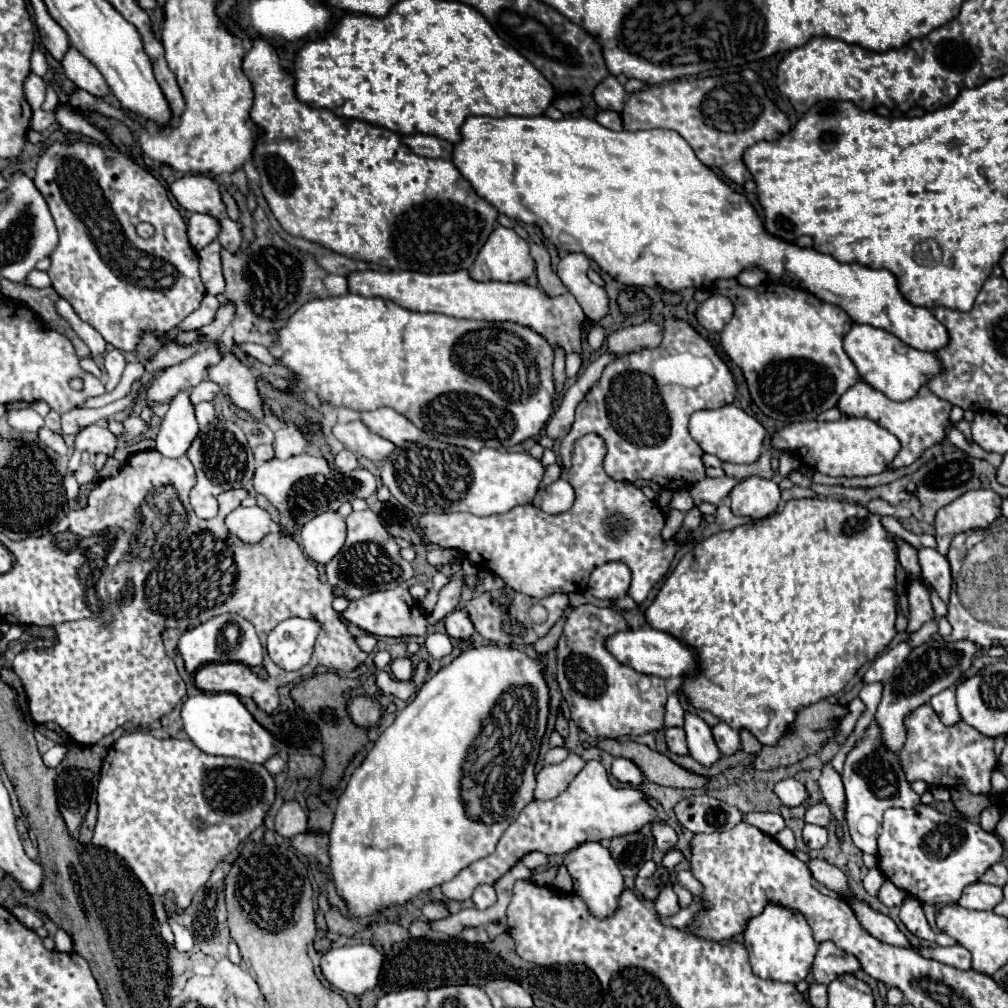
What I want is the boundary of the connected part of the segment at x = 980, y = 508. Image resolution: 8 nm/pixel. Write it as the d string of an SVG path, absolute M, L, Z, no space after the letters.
M970 490L962 494L960 498L952 500L948 506L940 508L936 514L936 540L938 540L938 552L946 556L950 547L950 540L956 534L976 530L976 528L988 528L998 516L1000 516L1000 504L1002 498L992 490Z

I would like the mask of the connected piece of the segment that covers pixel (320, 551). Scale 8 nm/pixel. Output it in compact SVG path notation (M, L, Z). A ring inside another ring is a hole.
M338 512L318 514L302 528L304 552L318 564L328 564L346 540L346 524Z

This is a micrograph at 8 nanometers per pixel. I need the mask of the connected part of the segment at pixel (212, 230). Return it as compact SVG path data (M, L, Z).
M190 214L188 220L188 240L190 240L190 246L198 252L202 250L206 244L210 244L220 228L218 228L218 220L212 218L212 216L206 216L206 214Z

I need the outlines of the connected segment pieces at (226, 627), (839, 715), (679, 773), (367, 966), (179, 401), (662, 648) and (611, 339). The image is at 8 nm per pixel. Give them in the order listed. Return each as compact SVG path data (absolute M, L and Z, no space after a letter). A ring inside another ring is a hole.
M238 614L216 616L208 620L206 624L200 624L184 632L178 642L178 652L184 658L184 666L188 674L194 674L198 668L202 668L204 664L212 664L212 662L240 662L246 666L262 664L262 646L254 632L254 626Z
M828 700L810 704L808 708L804 708L804 710L798 712L794 726L792 726L790 732L780 740L778 746L764 746L764 748L760 750L760 754L758 754L756 760L754 760L754 768L758 768L758 770L774 770L774 768L780 768L780 766L796 764L798 760L802 760L802 758L806 758L806 756L810 756L810 754L816 754L818 750L822 750L822 748L828 744L828 740L834 738L836 728L838 728L838 726L834 726L834 720L840 722L846 714L848 714L848 706L832 704L832 702L828 702Z
M602 740L596 744L596 748L612 754L614 758L632 760L650 782L660 784L660 786L702 788L706 784L704 776L692 774L692 772L676 766L664 754L650 750L648 746L632 742L632 740Z
M372 944L334 947L322 954L320 970L336 990L360 996L376 986L382 960L382 952Z
M180 392L162 420L156 436L156 448L166 458L180 458L188 452L192 440L198 434L198 422L194 418L194 404L190 404L190 392Z
M628 628L624 632L616 632L604 640L604 646L618 662L622 662L642 674L670 678L670 676L684 676L684 674L690 676L690 674L698 672L694 650L684 646L680 640L676 640L668 632L660 632L654 628L638 628L638 630Z
M646 320L642 324L620 328L620 330L612 332L606 340L606 346L608 346L610 354L624 356L624 354L630 354L636 350L654 348L660 342L662 342L662 328L658 324L654 324L652 320Z

